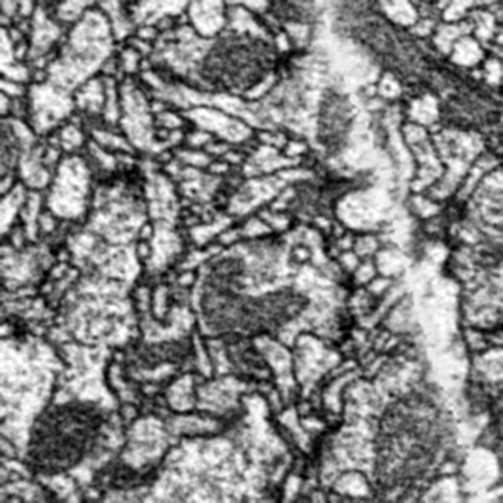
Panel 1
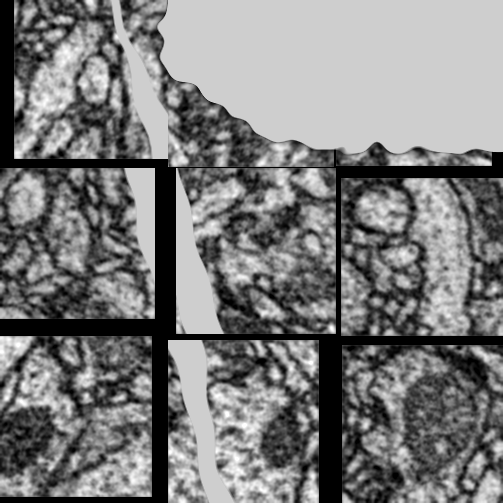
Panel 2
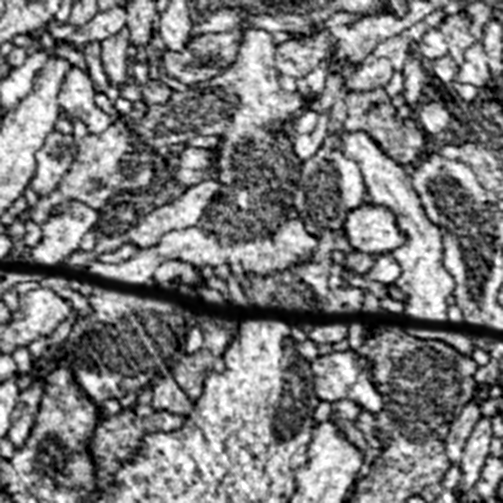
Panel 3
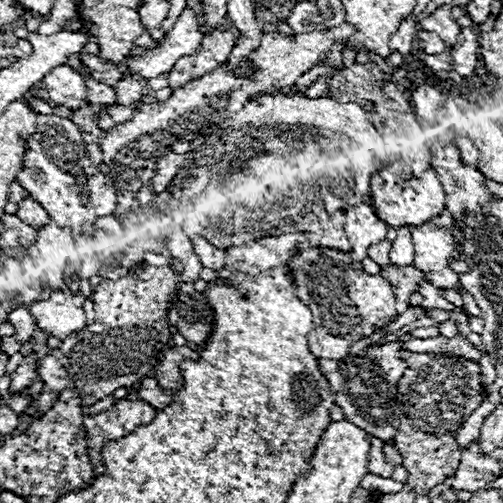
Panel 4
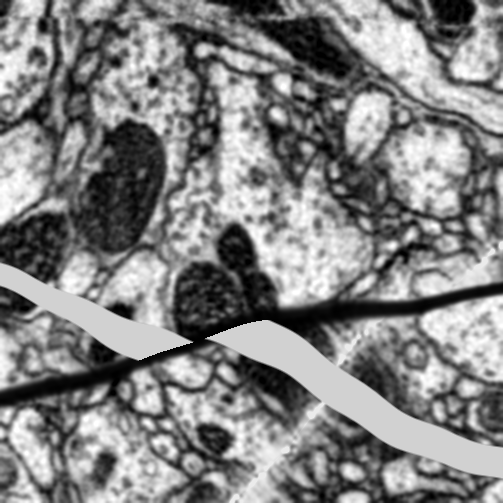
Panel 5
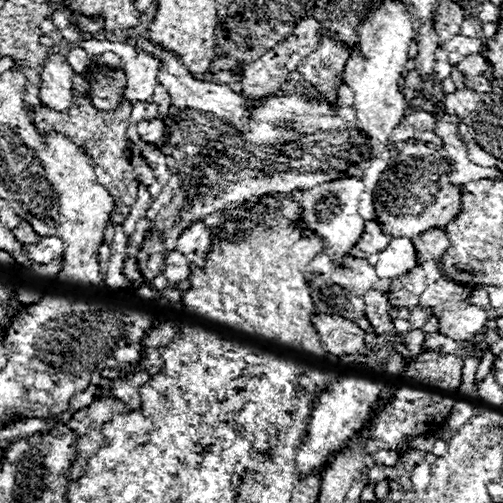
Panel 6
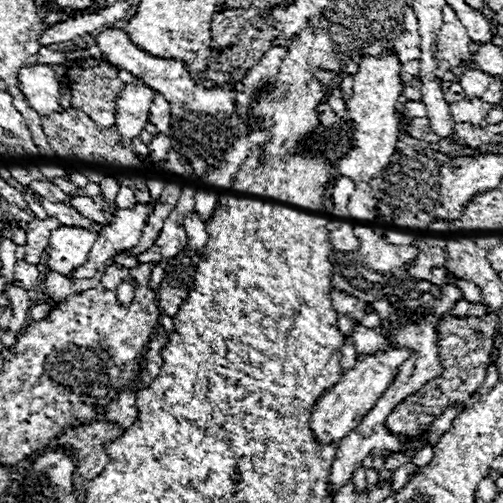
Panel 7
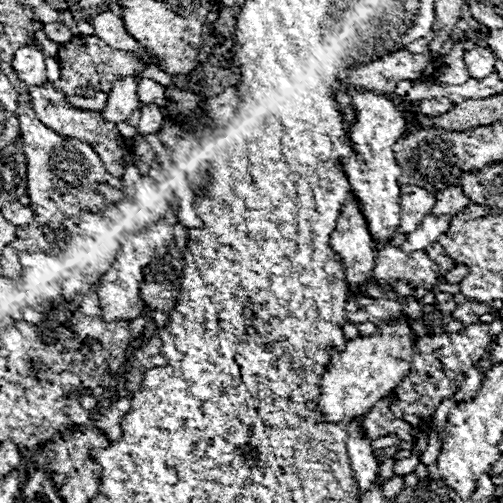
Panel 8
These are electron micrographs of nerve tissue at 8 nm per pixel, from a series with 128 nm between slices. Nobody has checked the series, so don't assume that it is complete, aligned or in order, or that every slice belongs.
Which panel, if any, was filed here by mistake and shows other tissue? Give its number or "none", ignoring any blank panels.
5

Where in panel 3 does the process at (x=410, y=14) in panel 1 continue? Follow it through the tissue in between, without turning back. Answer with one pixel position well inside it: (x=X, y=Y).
(x=433, y=46)

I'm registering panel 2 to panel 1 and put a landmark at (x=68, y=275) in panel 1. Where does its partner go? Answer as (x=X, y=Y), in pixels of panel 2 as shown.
(x=34, y=261)

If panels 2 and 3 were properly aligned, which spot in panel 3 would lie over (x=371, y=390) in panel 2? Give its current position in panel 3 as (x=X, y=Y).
(x=345, y=372)

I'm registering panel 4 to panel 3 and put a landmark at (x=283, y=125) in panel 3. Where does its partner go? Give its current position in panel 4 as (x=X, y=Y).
(x=281, y=113)

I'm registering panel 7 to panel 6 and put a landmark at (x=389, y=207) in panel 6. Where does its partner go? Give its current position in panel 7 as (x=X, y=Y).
(x=384, y=207)

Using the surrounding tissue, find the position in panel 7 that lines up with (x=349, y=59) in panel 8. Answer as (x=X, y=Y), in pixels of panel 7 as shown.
(x=345, y=74)

